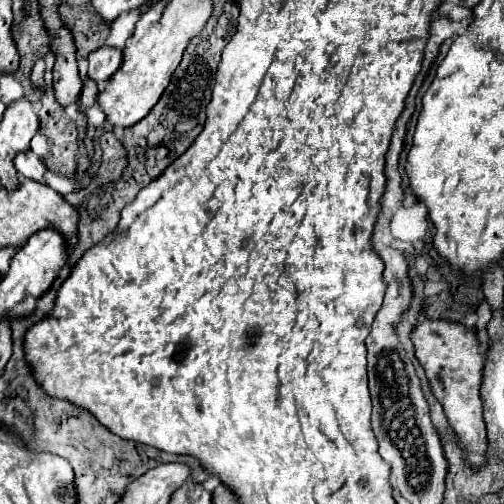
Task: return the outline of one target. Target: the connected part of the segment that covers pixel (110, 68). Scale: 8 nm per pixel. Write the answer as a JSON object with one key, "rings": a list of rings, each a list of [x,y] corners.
{"rings":[[[100,47],[88,55],[88,77],[94,81],[110,79],[122,65],[122,49]]]}

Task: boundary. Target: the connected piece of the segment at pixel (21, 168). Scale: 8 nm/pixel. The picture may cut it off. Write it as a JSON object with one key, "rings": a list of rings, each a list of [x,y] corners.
{"rings":[[[26,151],[26,153],[18,153],[14,157],[14,167],[20,175],[28,177],[28,179],[34,179],[34,181],[40,181],[42,183],[42,177],[44,177],[44,171],[46,171],[46,165],[32,153],[32,151]]]}

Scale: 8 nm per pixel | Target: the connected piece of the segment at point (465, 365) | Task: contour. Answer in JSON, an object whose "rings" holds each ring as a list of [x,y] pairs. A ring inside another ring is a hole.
{"rings":[[[424,321],[412,333],[412,343],[416,347],[416,357],[426,369],[426,377],[430,379],[432,391],[436,399],[442,403],[444,413],[448,413],[448,421],[456,433],[460,433],[460,441],[470,451],[468,461],[476,465],[480,461],[480,453],[484,453],[486,445],[486,425],[482,419],[482,399],[480,399],[480,383],[482,383],[482,367],[486,361],[486,353],[482,343],[478,341],[476,329],[468,329],[462,323],[452,321]]]}

